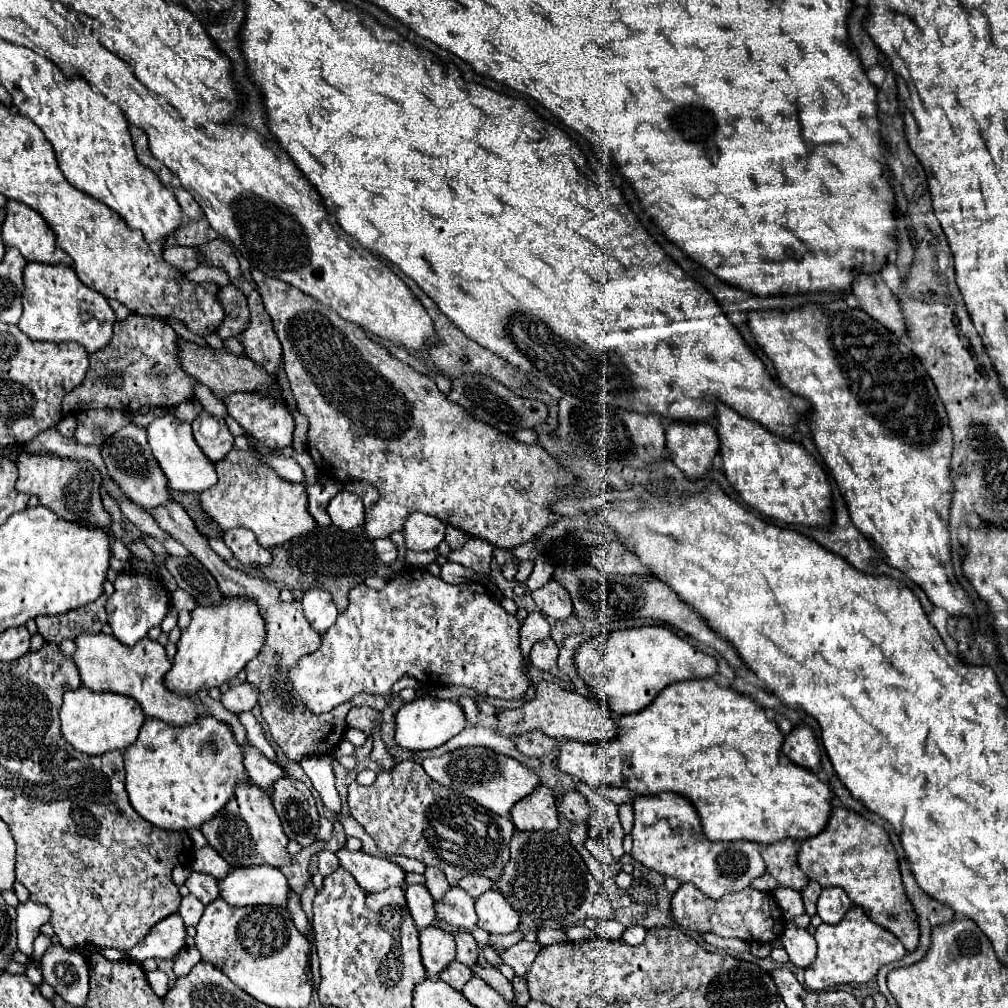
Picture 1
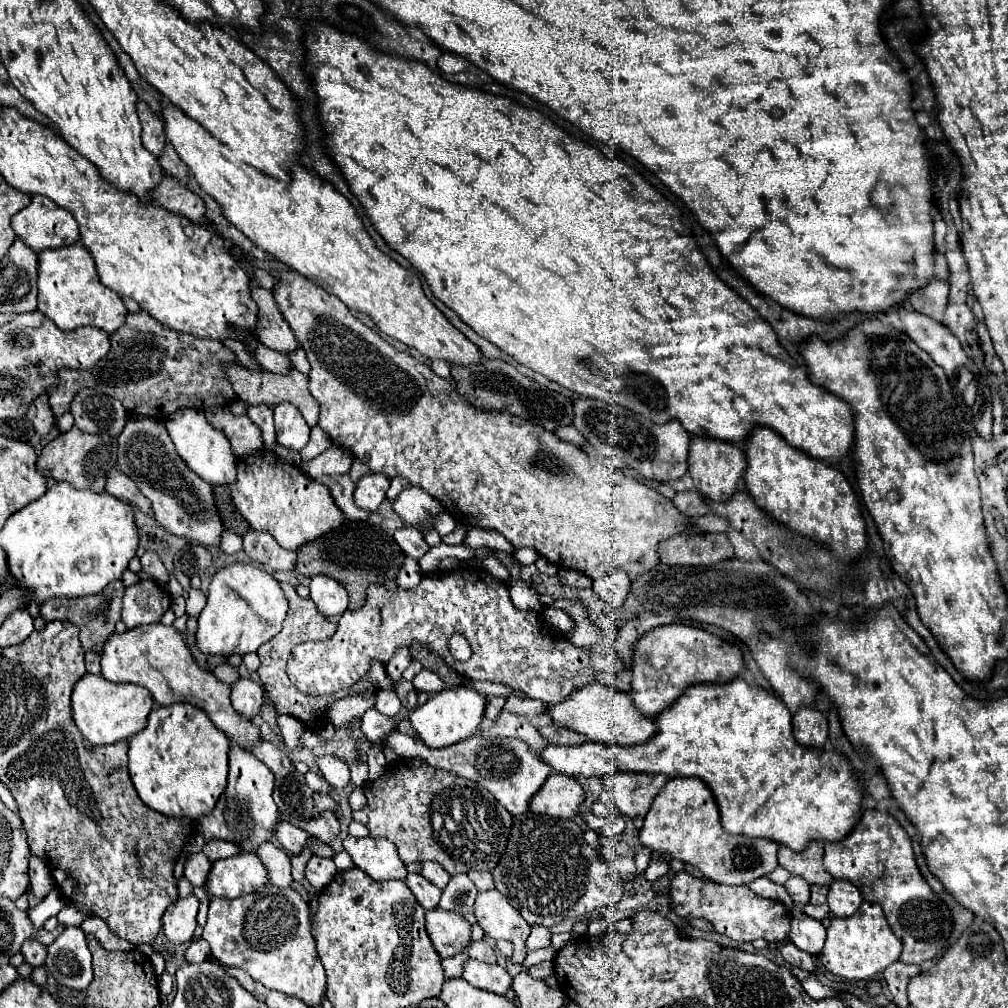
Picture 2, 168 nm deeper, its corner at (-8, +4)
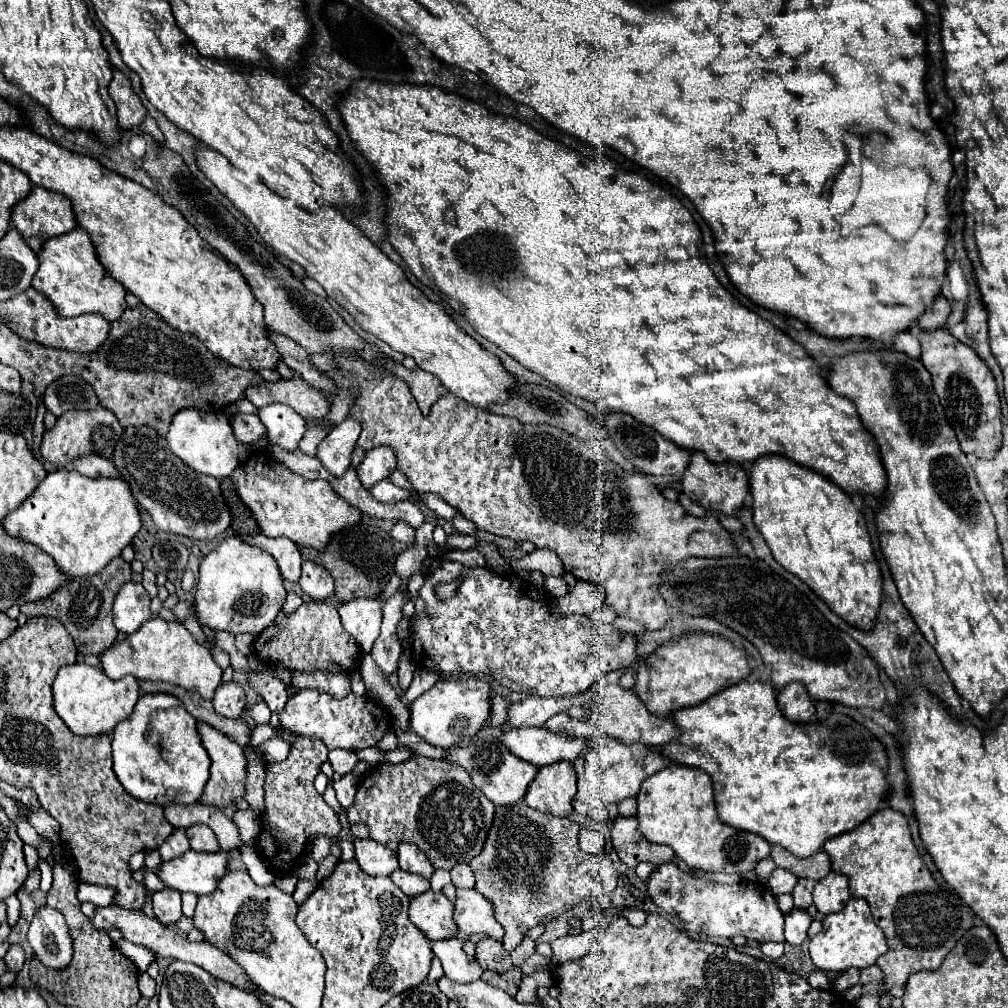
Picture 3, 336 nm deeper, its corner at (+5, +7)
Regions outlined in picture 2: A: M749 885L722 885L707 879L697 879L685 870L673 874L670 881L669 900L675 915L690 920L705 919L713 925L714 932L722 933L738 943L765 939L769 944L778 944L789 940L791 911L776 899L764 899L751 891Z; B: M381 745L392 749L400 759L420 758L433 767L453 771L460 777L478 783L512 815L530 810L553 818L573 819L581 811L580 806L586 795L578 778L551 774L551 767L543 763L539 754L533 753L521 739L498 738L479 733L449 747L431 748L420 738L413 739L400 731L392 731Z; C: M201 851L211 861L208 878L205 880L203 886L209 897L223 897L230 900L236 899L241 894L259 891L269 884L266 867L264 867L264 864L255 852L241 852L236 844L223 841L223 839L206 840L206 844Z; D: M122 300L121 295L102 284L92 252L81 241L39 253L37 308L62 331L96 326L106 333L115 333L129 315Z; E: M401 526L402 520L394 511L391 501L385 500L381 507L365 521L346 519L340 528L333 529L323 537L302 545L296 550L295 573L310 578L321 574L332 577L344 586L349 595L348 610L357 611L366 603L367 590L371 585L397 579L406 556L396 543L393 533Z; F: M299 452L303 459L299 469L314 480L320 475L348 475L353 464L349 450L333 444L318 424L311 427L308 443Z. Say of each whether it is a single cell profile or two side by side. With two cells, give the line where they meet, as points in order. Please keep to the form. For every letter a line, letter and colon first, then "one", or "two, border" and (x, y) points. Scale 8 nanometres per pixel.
A: one
B: two, border (551, 774), (531, 797), (528, 803), (529, 809)
C: two, border (241, 853), (226, 857), (211, 862)
D: one
E: one
F: two, border (333, 444), (330, 444), (314, 458), (303, 460)

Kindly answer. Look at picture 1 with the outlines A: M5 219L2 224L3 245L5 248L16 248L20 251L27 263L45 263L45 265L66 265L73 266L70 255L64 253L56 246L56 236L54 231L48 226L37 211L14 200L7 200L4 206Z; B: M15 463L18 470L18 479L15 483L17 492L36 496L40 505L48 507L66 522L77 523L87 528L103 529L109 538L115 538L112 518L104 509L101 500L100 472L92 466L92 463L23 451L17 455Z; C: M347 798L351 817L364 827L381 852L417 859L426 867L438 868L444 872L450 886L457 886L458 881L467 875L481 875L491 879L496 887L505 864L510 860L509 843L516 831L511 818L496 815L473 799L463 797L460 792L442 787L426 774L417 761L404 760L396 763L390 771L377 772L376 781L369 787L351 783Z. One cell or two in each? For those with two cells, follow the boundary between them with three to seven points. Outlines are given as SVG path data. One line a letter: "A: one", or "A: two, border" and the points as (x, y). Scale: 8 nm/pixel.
A: one
B: one
C: one

